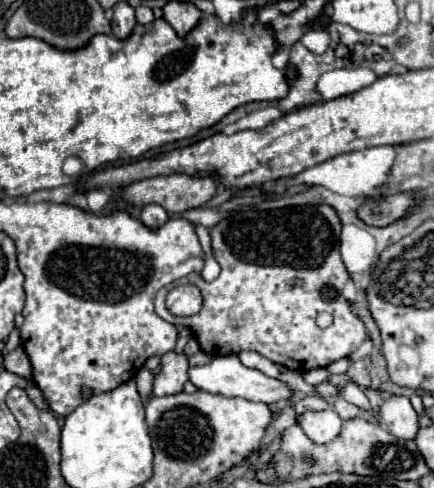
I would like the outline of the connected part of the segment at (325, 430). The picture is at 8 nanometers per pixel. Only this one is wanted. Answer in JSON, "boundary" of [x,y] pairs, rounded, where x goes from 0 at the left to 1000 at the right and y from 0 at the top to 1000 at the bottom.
{"boundary":[[[767,834],[749,838],[749,842],[730,842],[730,846],[703,846],[689,855],[689,871],[703,883],[703,891],[730,908],[758,908],[767,904],[790,875],[790,859],[776,850],[776,842]]]}

